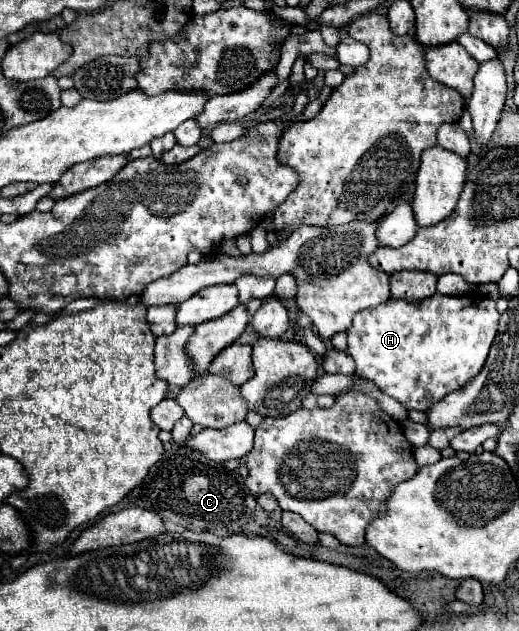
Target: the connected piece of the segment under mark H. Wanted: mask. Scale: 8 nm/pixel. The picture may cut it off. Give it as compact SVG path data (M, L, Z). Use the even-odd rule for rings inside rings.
M433 294L431 298L425 298L419 304L414 304L413 302L397 302L397 300L389 299L385 304L375 306L375 308L369 308L369 310L361 310L361 312L355 314L353 324L347 330L347 334L349 334L349 348L347 348L347 352L351 354L351 358L357 364L357 374L361 374L363 378L375 382L381 388L381 392L385 392L387 396L391 396L397 402L401 402L407 410L425 412L425 410L429 410L429 406L433 406L433 402L439 402L445 394L463 388L473 376L477 376L477 372L481 370L481 366L487 360L487 354L489 354L489 348L491 348L493 340L495 340L497 324L499 324L499 312L496 308L495 300L489 298L489 296L481 296L481 294L475 294L475 296L441 296L441 294Z

